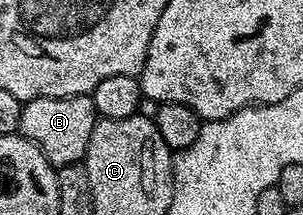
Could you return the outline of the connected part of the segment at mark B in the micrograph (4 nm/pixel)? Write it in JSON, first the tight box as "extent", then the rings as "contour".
{"extent":[17,96,99,167],"contour":[[[93,96],[41,97],[23,104],[17,132],[28,138],[55,167],[79,164],[88,151],[88,139],[92,139],[92,127],[99,115],[94,109]]]}

